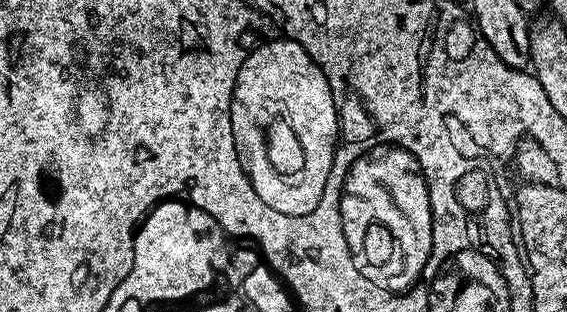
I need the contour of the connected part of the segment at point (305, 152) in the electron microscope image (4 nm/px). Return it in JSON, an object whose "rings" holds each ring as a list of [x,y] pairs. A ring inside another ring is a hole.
{"rings":[[[306,52],[288,55],[290,57],[276,56],[280,55],[263,55],[251,61],[243,61],[237,66],[237,72],[233,76],[231,134],[234,144],[242,147],[245,170],[253,174],[291,173],[288,177],[287,212],[294,215],[306,215],[310,209],[316,209],[322,203],[320,197],[323,195],[325,177],[320,174],[320,169],[332,166],[330,151],[332,151],[332,139],[334,139],[333,130],[342,129],[348,121],[343,115],[338,91],[335,90],[335,85],[332,85],[332,78],[318,60],[312,59]],[[298,159],[309,161],[309,166],[303,165],[297,171]],[[302,173],[308,174],[307,179],[302,179]]]}

